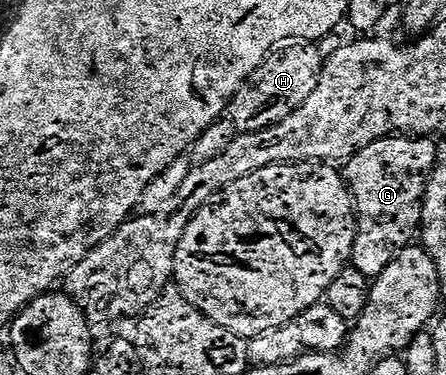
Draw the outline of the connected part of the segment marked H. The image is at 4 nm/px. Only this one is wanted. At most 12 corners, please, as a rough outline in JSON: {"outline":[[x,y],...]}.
{"outline":[[287,43],[230,103],[240,133],[293,115],[317,91],[325,53]]}

